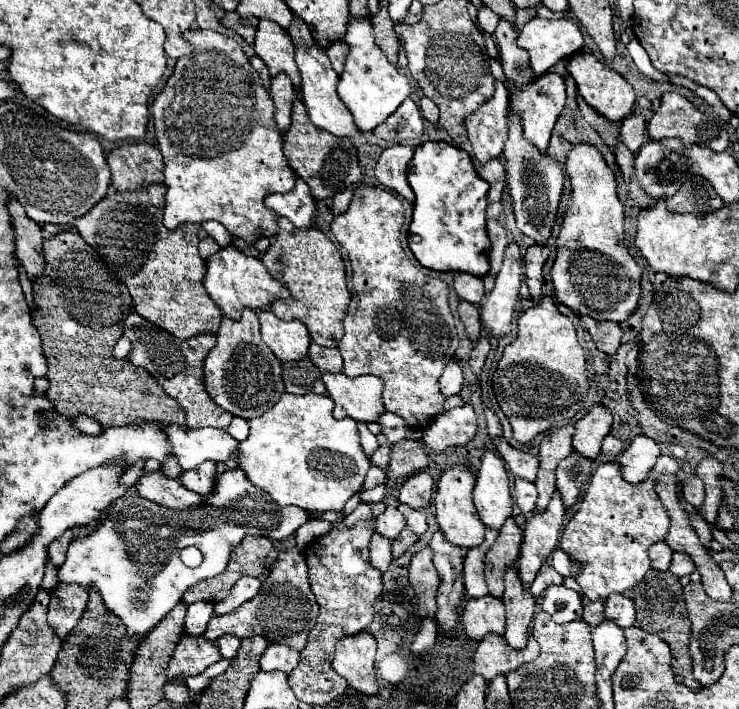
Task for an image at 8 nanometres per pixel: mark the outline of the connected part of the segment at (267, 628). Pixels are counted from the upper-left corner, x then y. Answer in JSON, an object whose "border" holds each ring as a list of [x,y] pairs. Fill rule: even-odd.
{"border":[[[293,547],[293,549],[279,553],[279,557],[275,559],[275,563],[269,569],[267,579],[263,579],[263,585],[253,599],[245,601],[233,613],[213,617],[203,636],[207,640],[215,641],[225,633],[237,635],[239,639],[263,635],[271,643],[285,643],[297,651],[303,651],[307,645],[307,635],[315,627],[317,615],[319,615],[319,605],[307,583],[305,559],[303,559],[301,551],[297,547]]]}

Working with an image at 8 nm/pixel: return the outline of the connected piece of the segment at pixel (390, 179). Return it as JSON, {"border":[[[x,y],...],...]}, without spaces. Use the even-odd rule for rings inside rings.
{"border":[[[395,145],[381,153],[375,165],[375,177],[381,185],[389,187],[409,203],[415,201],[415,193],[407,181],[407,167],[413,159],[413,149],[407,145]]]}

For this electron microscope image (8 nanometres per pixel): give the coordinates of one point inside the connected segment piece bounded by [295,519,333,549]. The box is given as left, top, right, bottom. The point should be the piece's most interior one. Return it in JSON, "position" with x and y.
{"position":[313,528]}

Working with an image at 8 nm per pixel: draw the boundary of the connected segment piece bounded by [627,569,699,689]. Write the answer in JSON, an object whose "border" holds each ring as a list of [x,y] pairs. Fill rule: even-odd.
{"border":[[[649,569],[645,577],[631,589],[627,595],[635,601],[637,609],[637,627],[649,633],[657,633],[669,647],[673,655],[673,671],[683,675],[683,681],[687,687],[699,689],[699,683],[691,675],[691,655],[689,655],[689,635],[691,635],[691,621],[687,619],[685,599],[683,599],[683,587],[679,583],[679,577],[669,571],[655,571]]]}

